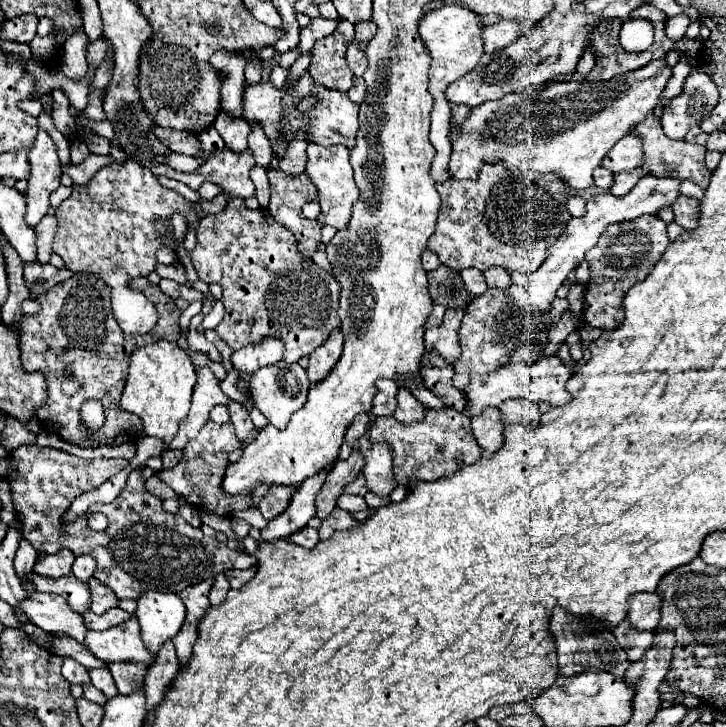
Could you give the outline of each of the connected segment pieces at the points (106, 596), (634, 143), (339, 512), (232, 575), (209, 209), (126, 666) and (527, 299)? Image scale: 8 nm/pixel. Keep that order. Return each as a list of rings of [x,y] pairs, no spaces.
[[[90,577],[86,585],[90,587],[90,595],[92,595],[90,611],[94,611],[94,613],[102,613],[102,611],[108,611],[108,609],[116,607],[118,597],[112,595],[112,591],[108,591],[102,583],[98,583],[98,579]]]
[[[626,135],[624,139],[620,139],[612,151],[604,157],[602,167],[618,173],[618,171],[630,171],[640,167],[640,163],[644,161],[644,151],[642,151],[642,141],[636,139],[634,135]]]
[[[334,509],[332,515],[322,521],[318,533],[320,533],[320,539],[328,539],[334,531],[338,531],[338,529],[352,529],[352,527],[356,527],[358,523],[360,523],[360,521],[354,519],[352,513],[344,511],[344,509]]]
[[[250,567],[250,569],[244,569],[244,571],[238,571],[238,569],[230,569],[230,571],[226,571],[232,589],[242,587],[246,581],[250,581],[250,579],[254,577],[254,573],[256,573],[256,567]]]
[[[218,193],[214,199],[202,201],[202,209],[204,209],[206,215],[216,215],[226,207],[226,203],[228,203],[228,197],[224,193]]]
[[[120,661],[120,663],[112,663],[108,665],[108,669],[112,671],[112,677],[116,681],[116,687],[122,695],[132,693],[146,677],[148,667],[144,663],[134,663],[134,661]]]
[[[646,175],[624,197],[614,197],[610,193],[594,195],[592,199],[586,201],[586,215],[578,217],[578,219],[572,217],[566,223],[564,233],[546,251],[544,263],[540,265],[540,269],[536,273],[532,273],[532,279],[526,287],[510,285],[506,289],[486,289],[482,295],[472,299],[472,303],[468,305],[470,315],[464,317],[462,327],[458,331],[458,343],[460,343],[462,355],[454,363],[452,385],[458,389],[464,389],[468,385],[470,373],[486,375],[488,371],[494,371],[496,367],[506,365],[510,361],[510,353],[520,343],[534,343],[538,347],[538,351],[542,351],[546,345],[550,319],[548,319],[548,315],[532,315],[530,317],[530,313],[544,311],[550,307],[550,303],[556,299],[558,287],[564,283],[568,273],[574,271],[584,261],[584,253],[598,243],[600,233],[608,225],[636,219],[646,213],[656,213],[662,207],[670,207],[670,203],[674,203],[674,199],[680,195],[678,193],[680,183],[682,183],[680,179],[656,179],[654,175]]]

